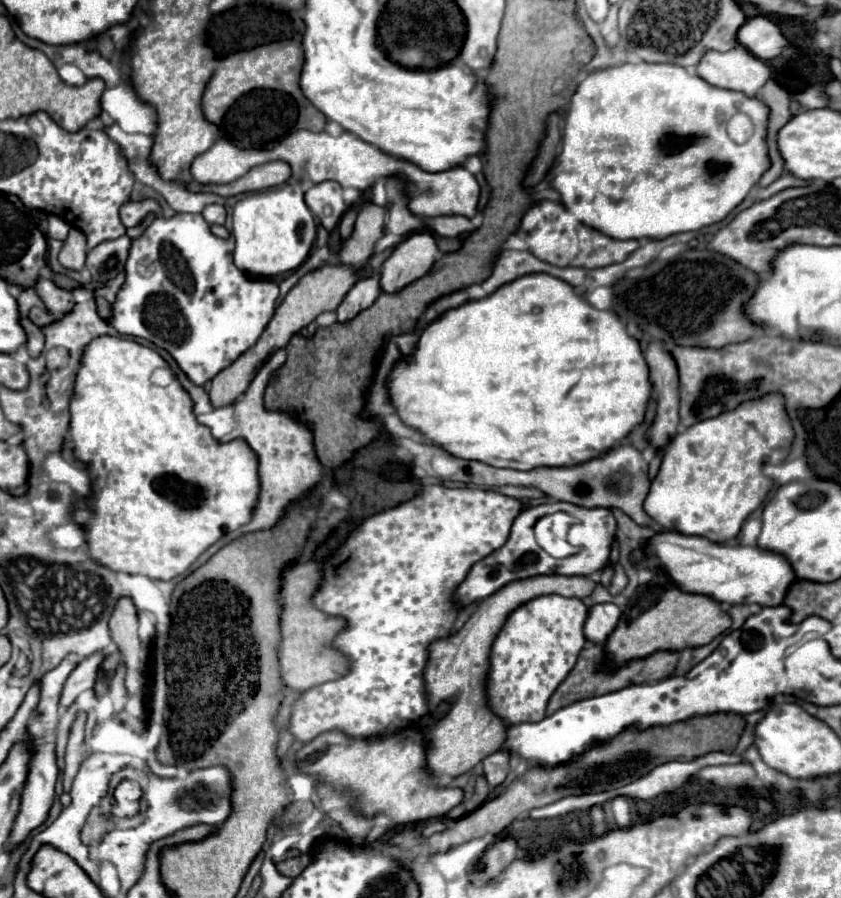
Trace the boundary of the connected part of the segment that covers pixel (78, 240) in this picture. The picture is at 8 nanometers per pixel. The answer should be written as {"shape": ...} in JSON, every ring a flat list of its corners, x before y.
{"shape":[[71,228,71,230,69,230,69,236,65,238,63,248,61,248,61,252,59,252,59,262,61,262,65,268,81,270,81,268,85,266,85,256,87,256,87,244,85,244,83,232]]}

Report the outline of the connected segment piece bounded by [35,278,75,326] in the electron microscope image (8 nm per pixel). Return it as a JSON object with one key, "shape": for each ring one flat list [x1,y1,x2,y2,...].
{"shape":[[47,278,37,280,35,292,39,294,39,298,43,300,43,304,49,312,49,316,43,316,43,320,35,320,35,324,39,324,39,326,47,326,51,322,57,322,59,318,63,318,63,314,67,314,67,310,73,310,73,306,75,306,73,294,69,290,55,286]]}

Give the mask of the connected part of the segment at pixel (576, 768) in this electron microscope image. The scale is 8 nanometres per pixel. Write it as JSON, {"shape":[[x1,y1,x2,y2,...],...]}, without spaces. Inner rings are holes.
{"shape":[[707,714,707,716,693,716,683,722,673,722,671,726,651,726,647,730,623,730,621,738,609,738,607,742,599,742,593,748,585,750,583,754,575,754,571,762,563,762,559,766,553,766,551,770,543,770,543,766,531,766,523,776,513,780,507,790,481,804,477,810,471,812,471,816,463,816,457,820,447,820,447,828,435,836,431,836,429,842,429,854,445,852,451,846,465,844,473,838,479,838,483,834,499,834,503,832,521,812,529,812,537,806,545,806,551,802,557,802,565,796,573,794,593,794,593,792,605,792,619,788,621,784,633,782,641,778,643,774,649,774,655,766,661,766,663,762,671,760,683,760,689,762,691,758,699,758,709,752,725,752,731,754,735,750,741,732,745,728,745,716,741,714],[695,728,695,736,691,736]]}

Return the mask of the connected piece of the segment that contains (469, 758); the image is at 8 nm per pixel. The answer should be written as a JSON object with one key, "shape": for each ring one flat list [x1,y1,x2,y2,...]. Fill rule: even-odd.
{"shape":[[555,574,511,582,503,586,503,590,497,590,495,594,487,596,459,632,431,644,431,660,425,668,429,714,423,716,417,726,429,740,427,768,433,776,459,776,477,766,489,754,497,752,499,746,503,746,503,734,507,734,507,724,503,722,503,718,495,718,495,714,491,714,491,706,487,706,487,676,493,640,503,628,507,616,523,602,533,600,539,594,585,598,593,592,593,588,595,582,587,576]]}

